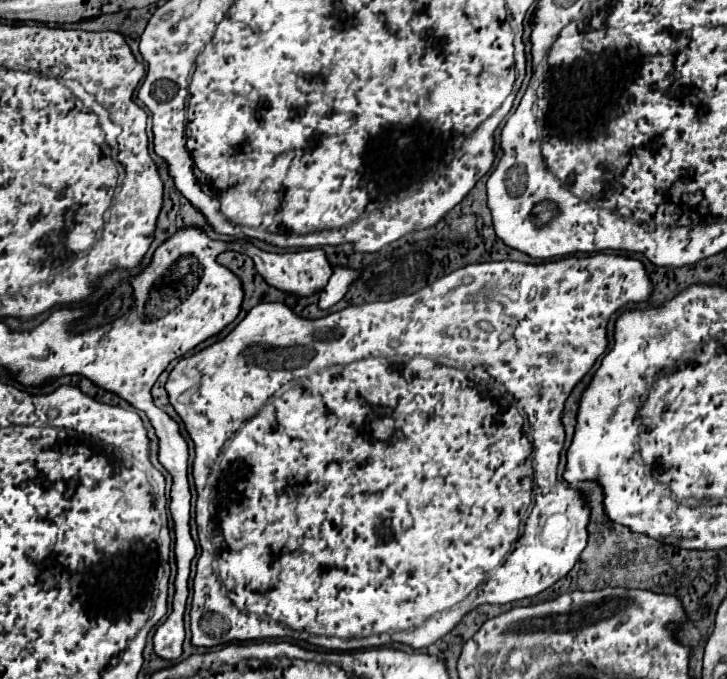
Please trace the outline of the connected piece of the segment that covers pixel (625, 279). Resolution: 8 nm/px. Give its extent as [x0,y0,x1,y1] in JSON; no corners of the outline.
[166,254,654,650]

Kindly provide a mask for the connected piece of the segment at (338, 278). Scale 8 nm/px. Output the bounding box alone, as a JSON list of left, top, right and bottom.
[318,268,358,310]

